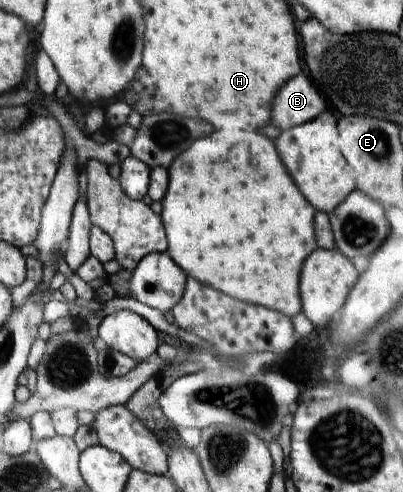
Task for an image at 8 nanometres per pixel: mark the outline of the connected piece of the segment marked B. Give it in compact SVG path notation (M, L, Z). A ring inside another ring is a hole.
M311 74L293 76L275 94L271 102L269 124L287 130L317 119L328 110L324 98L314 87Z

